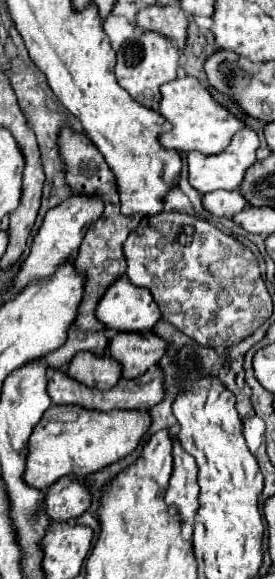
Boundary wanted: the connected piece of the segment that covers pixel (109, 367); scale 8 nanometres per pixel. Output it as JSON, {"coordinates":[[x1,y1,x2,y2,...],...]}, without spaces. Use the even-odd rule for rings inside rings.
{"coordinates":[[87,352,75,356,65,374,89,388,109,390,121,378,121,368,111,356,91,356]]}

